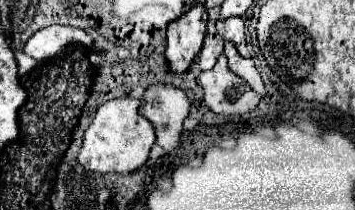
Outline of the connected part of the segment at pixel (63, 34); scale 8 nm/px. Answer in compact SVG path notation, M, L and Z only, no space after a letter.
M54 24L38 30L24 44L24 52L34 60L48 60L62 54L68 48L68 44L80 44L80 46L92 48L92 38L80 28Z

